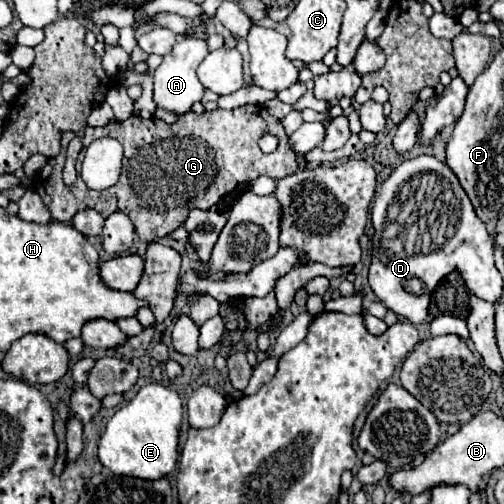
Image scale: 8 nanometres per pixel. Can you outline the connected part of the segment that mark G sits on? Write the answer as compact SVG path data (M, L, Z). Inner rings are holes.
M243 106L231 112L221 108L203 114L187 112L179 116L179 122L173 126L159 118L131 116L125 122L111 122L101 128L87 126L81 142L87 148L93 140L105 136L119 140L125 148L123 174L115 186L101 192L91 192L83 180L77 178L77 182L73 186L65 186L63 192L47 192L47 178L53 176L59 180L59 164L63 164L63 158L59 160L59 156L51 158L37 176L37 192L51 210L53 220L71 222L73 216L85 208L93 208L105 218L121 210L131 216L139 238L153 242L155 238L163 238L183 226L187 212L195 208L209 210L239 184L253 182L261 174L283 178L297 170L295 150L287 144L287 134L281 120L271 116L267 110L263 116L261 106ZM265 132L279 138L279 148L273 154L263 154L257 146Z

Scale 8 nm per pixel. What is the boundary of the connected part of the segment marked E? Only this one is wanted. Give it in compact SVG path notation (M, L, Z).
M151 382L137 396L121 406L107 422L99 440L99 462L119 476L157 480L167 476L177 466L177 444L181 428L181 398L175 390Z

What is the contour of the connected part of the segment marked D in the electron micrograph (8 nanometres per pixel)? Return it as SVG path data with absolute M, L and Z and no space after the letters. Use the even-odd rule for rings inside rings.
M433 156L405 160L393 170L383 182L381 192L375 196L371 220L375 234L369 286L397 316L403 316L411 324L427 322L427 308L435 286L455 270L461 272L469 292L481 300L495 302L501 296L503 282L495 268L493 240L487 226L475 214L467 192L445 162L439 162ZM417 240L421 240L421 250L417 250Z

